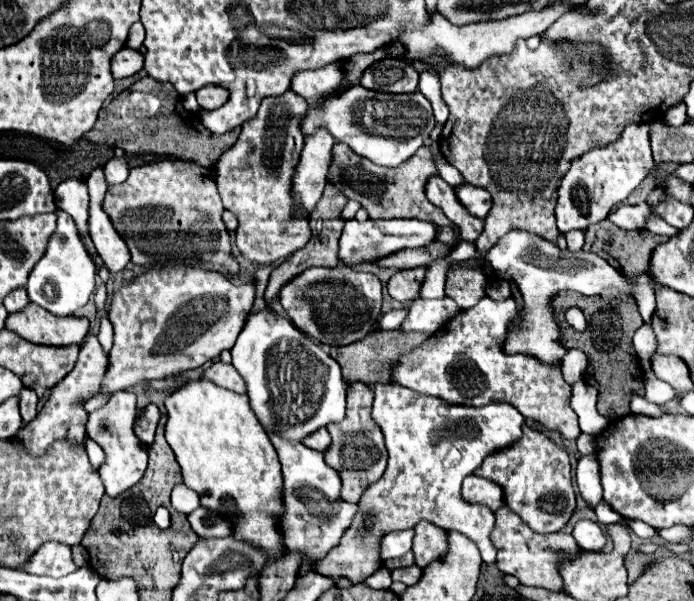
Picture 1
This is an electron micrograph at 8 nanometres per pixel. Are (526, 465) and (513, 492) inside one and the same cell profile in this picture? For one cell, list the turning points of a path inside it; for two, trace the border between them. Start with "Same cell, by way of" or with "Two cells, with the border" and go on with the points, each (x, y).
Same cell, by way of (514, 482)

